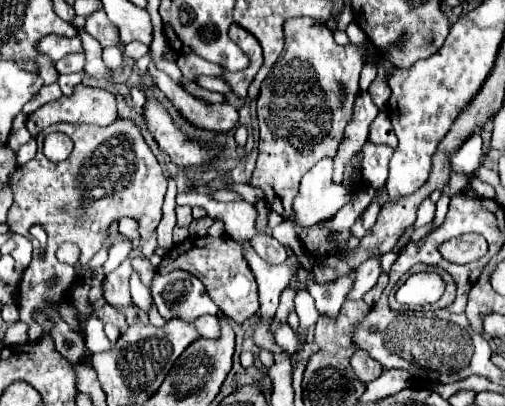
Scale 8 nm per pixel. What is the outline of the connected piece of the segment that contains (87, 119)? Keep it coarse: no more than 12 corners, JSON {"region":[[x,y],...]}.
{"region":[[75,86],[73,94],[41,106],[27,118],[37,136],[61,122],[109,126],[115,96]]}

